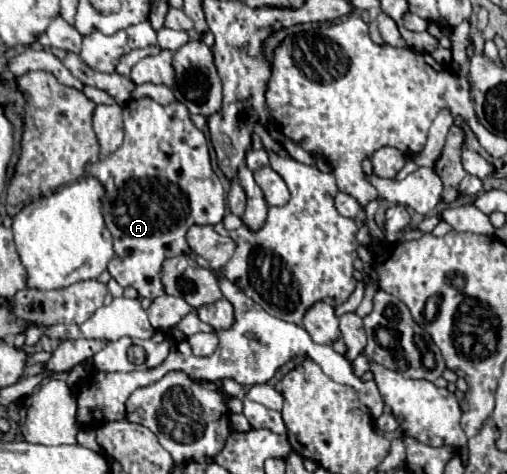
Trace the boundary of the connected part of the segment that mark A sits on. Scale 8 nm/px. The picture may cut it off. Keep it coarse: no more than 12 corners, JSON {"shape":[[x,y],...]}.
{"shape":[[124,106],[124,144],[90,164],[114,238],[140,298],[192,256],[226,192],[188,108]]}

